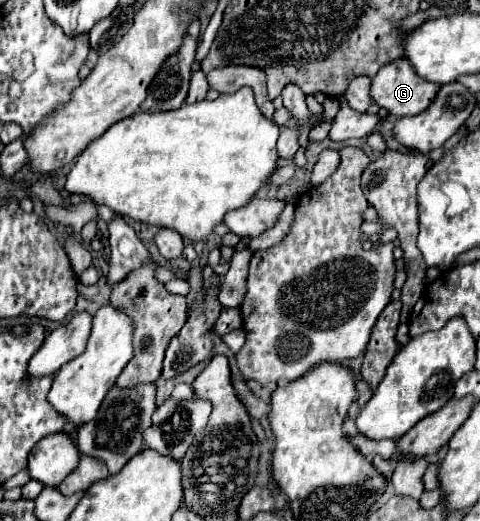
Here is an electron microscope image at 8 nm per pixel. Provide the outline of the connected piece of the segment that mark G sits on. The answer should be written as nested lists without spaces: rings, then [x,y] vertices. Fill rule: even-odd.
[[[401,57],[401,59],[395,59],[395,61],[383,65],[383,69],[373,77],[371,97],[379,107],[385,107],[389,113],[407,117],[407,115],[419,115],[421,111],[425,111],[435,101],[439,89],[441,89],[441,85],[435,85],[435,83],[419,77],[417,71],[413,69],[413,65],[409,63],[409,59]]]

